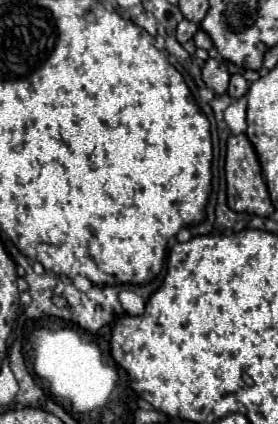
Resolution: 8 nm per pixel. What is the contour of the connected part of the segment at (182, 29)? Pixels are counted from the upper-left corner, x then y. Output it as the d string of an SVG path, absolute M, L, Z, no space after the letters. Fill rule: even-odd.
M184 19L184 21L176 27L176 41L178 41L180 45L184 45L186 41L190 41L190 39L194 37L196 31L198 31L198 25L192 23L192 21L188 21L188 19Z

